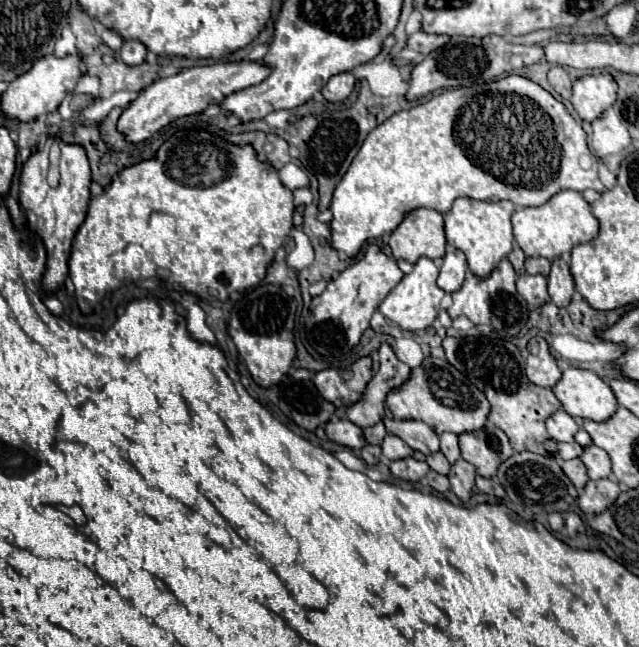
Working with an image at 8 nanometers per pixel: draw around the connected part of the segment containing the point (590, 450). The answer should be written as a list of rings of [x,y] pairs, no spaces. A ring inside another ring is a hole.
[[[590,445],[590,447],[584,449],[584,453],[582,453],[580,459],[586,465],[590,479],[604,479],[604,477],[612,475],[610,455],[604,449],[600,449],[596,445]]]

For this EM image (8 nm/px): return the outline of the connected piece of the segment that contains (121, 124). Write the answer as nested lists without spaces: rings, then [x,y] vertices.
[[[242,61],[242,63],[214,63],[206,67],[192,67],[176,73],[174,77],[156,79],[152,85],[140,91],[140,95],[122,111],[116,129],[124,135],[128,143],[140,143],[150,139],[156,131],[166,127],[168,123],[202,113],[206,107],[214,103],[222,103],[228,95],[242,91],[246,87],[258,85],[268,77],[270,69],[256,61]]]

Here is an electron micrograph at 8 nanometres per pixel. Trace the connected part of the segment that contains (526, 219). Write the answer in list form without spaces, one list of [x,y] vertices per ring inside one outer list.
[[[560,191],[540,207],[522,207],[512,215],[514,237],[528,257],[546,257],[548,261],[572,251],[580,243],[588,243],[598,235],[598,219],[592,215],[590,205],[578,191]]]

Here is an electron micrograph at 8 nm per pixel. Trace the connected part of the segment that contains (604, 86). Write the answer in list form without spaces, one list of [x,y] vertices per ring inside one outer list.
[[[600,73],[600,75],[586,75],[574,81],[570,103],[582,121],[592,123],[608,107],[616,103],[614,77],[610,73]]]

